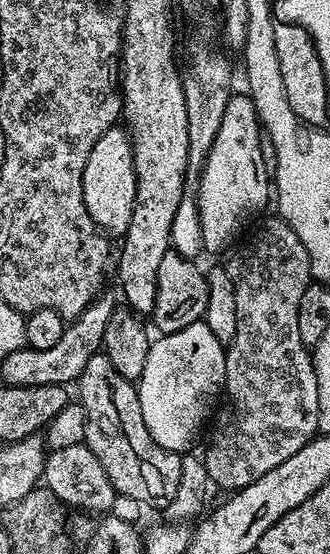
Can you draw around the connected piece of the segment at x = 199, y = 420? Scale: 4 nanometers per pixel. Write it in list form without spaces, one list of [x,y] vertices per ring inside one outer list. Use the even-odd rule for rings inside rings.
[[[199,325],[156,336],[151,343],[145,371],[137,382],[138,401],[145,427],[159,446],[174,453],[185,453],[200,433],[221,397],[215,389],[199,389]]]

